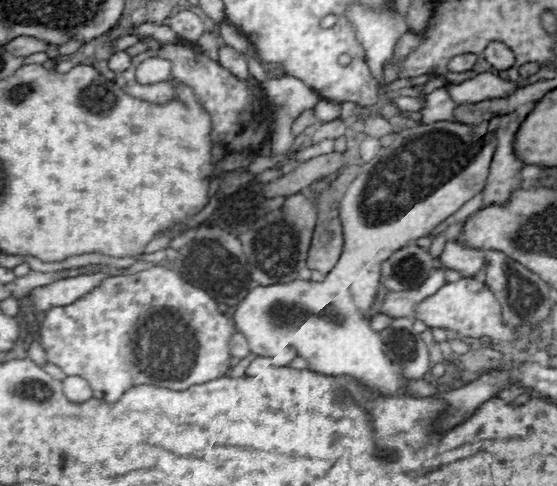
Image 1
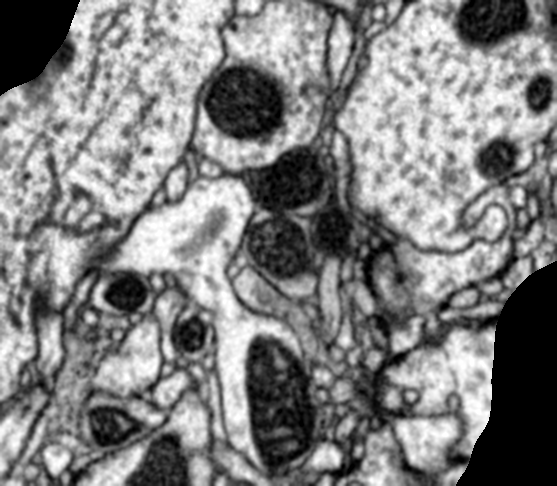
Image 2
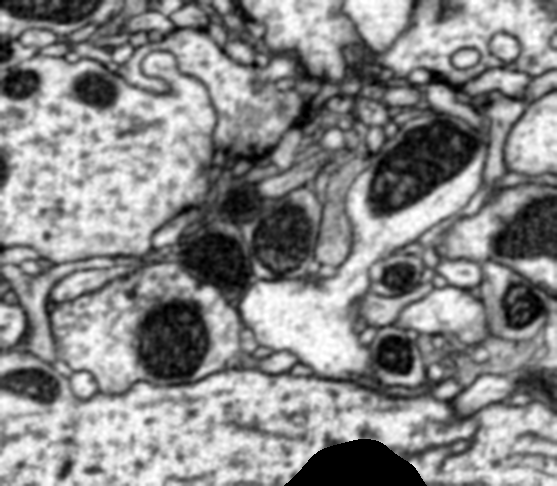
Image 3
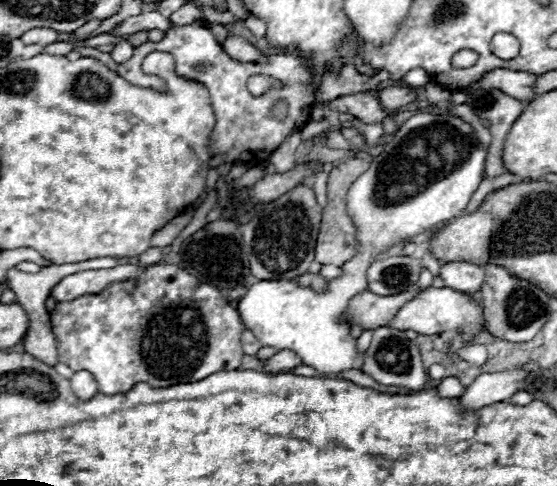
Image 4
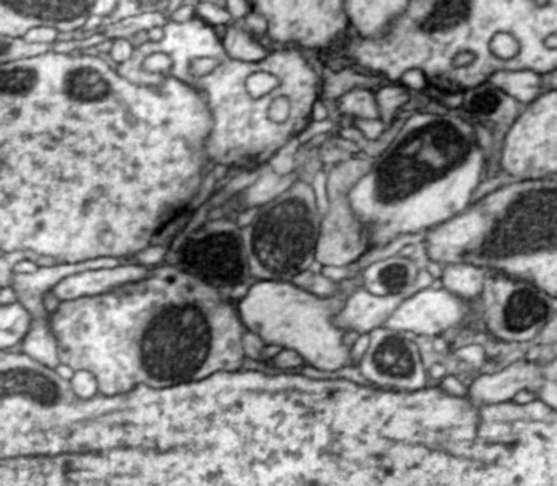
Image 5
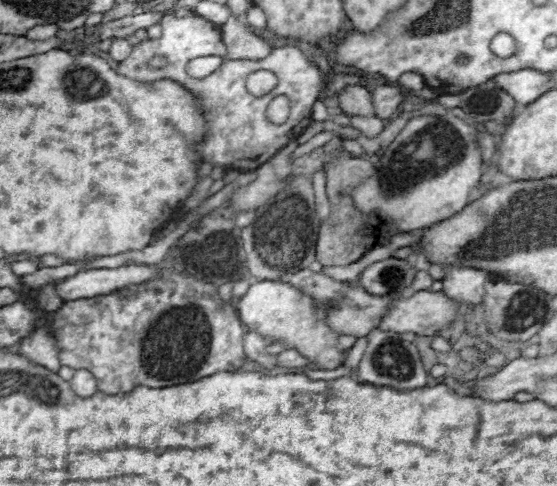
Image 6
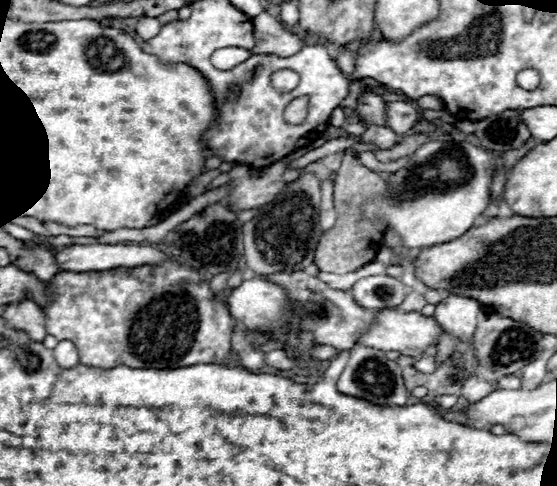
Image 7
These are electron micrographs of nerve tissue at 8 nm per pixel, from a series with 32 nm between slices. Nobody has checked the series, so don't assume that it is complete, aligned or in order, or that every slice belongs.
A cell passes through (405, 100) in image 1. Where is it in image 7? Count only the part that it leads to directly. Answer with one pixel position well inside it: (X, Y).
(402, 116)

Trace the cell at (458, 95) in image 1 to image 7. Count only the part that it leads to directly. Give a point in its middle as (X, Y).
(547, 122)

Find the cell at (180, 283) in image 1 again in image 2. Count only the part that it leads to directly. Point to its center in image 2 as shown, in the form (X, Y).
(269, 94)

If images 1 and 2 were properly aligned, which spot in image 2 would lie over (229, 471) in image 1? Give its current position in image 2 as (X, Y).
(99, 83)

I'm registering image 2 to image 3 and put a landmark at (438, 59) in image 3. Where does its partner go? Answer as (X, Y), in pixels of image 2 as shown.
(364, 471)

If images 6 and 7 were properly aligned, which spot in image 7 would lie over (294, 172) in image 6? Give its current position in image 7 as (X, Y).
(304, 175)

